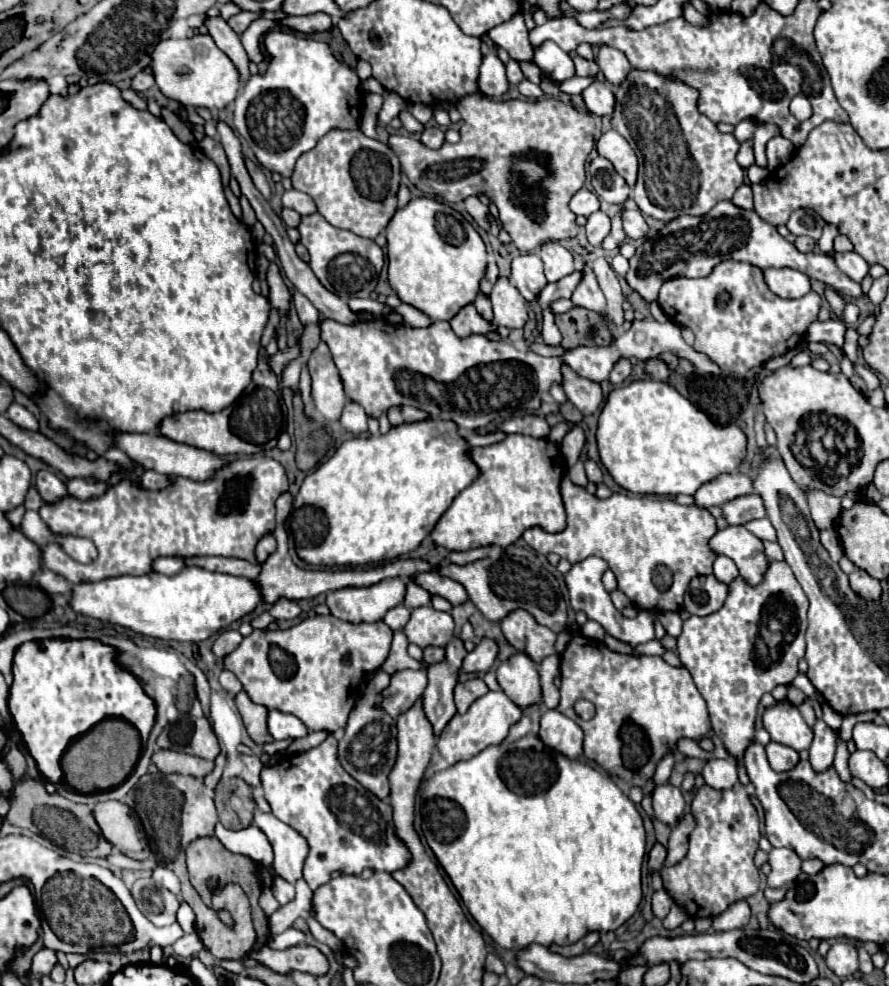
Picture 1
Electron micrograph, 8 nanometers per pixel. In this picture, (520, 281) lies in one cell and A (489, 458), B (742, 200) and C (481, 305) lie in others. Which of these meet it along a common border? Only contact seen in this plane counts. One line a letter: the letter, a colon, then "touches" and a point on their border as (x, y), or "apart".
A: apart
B: apart
C: apart

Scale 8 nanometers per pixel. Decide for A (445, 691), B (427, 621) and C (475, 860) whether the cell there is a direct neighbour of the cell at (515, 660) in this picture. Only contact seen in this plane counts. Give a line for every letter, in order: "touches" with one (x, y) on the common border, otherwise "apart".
A: apart
B: apart
C: touches (531, 706)

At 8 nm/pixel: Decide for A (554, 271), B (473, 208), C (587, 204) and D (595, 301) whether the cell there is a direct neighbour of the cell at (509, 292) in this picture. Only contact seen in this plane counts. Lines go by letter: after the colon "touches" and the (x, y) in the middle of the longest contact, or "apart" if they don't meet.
A: apart
B: apart
C: apart
D: apart

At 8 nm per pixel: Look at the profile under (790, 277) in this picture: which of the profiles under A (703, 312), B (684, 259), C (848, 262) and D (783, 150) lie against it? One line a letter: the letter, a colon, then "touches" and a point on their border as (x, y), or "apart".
A: touches (777, 294)
B: touches (789, 268)
C: apart
D: apart

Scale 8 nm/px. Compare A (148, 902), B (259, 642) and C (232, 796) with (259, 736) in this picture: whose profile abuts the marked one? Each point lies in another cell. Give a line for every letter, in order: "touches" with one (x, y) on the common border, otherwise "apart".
A: apart
B: touches (252, 700)
C: apart

